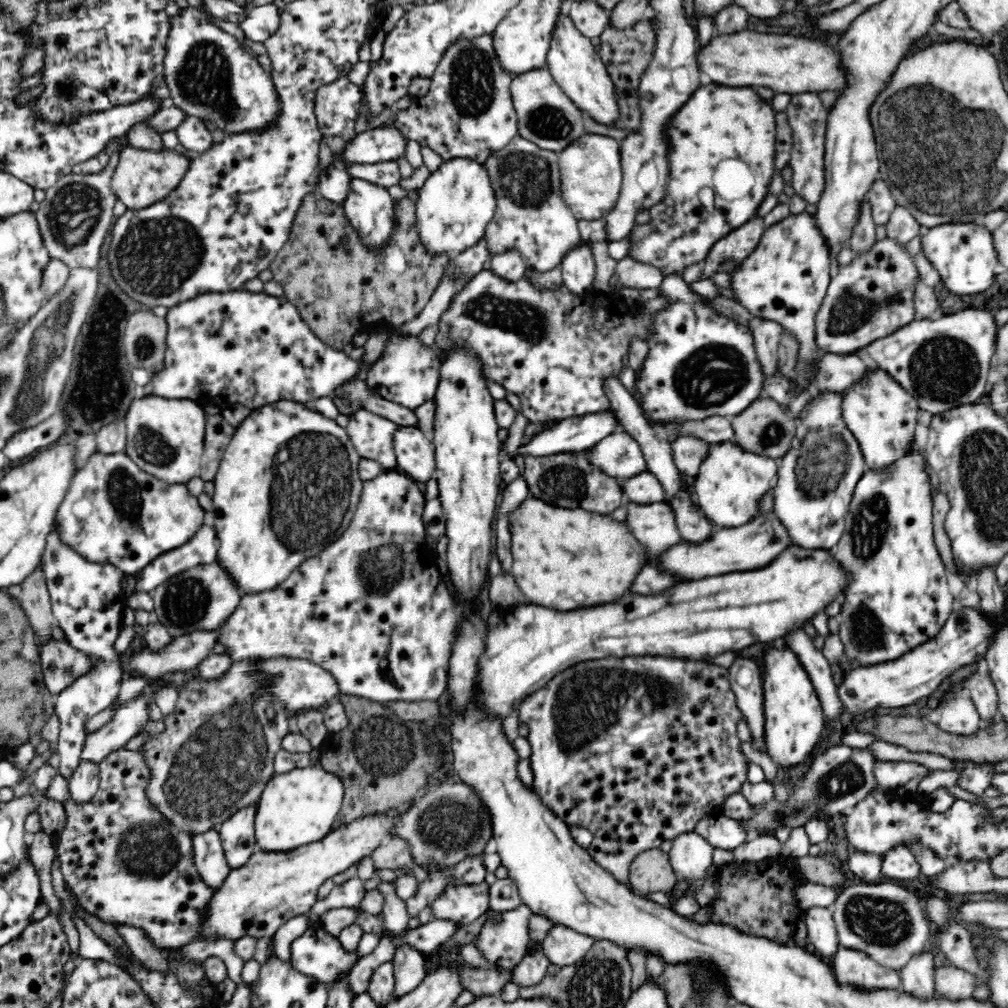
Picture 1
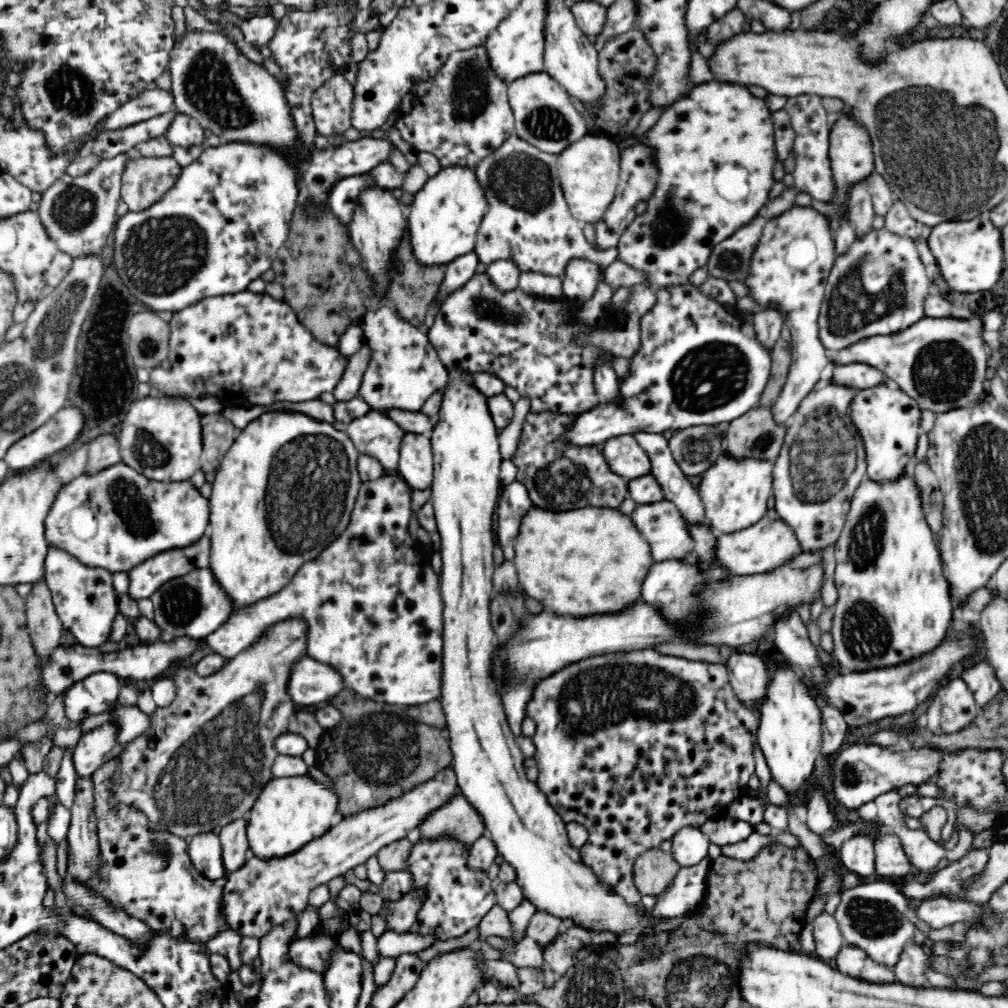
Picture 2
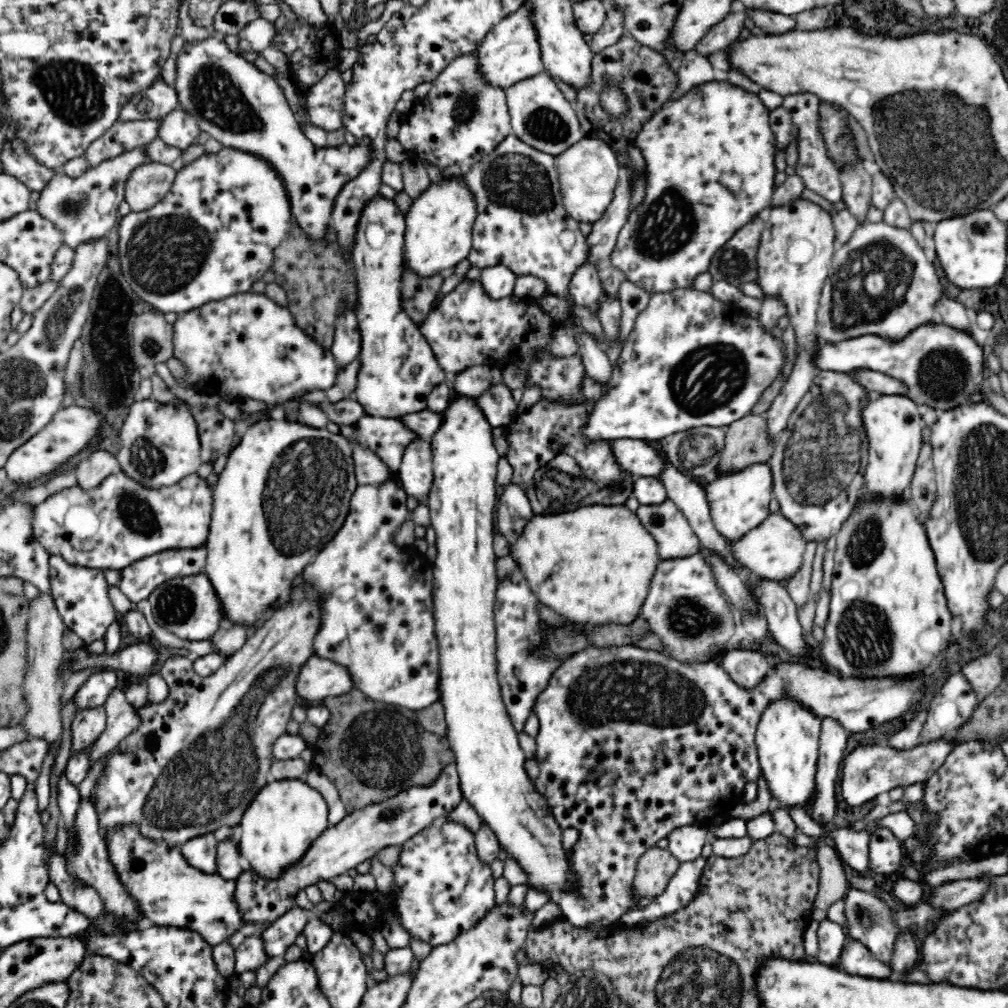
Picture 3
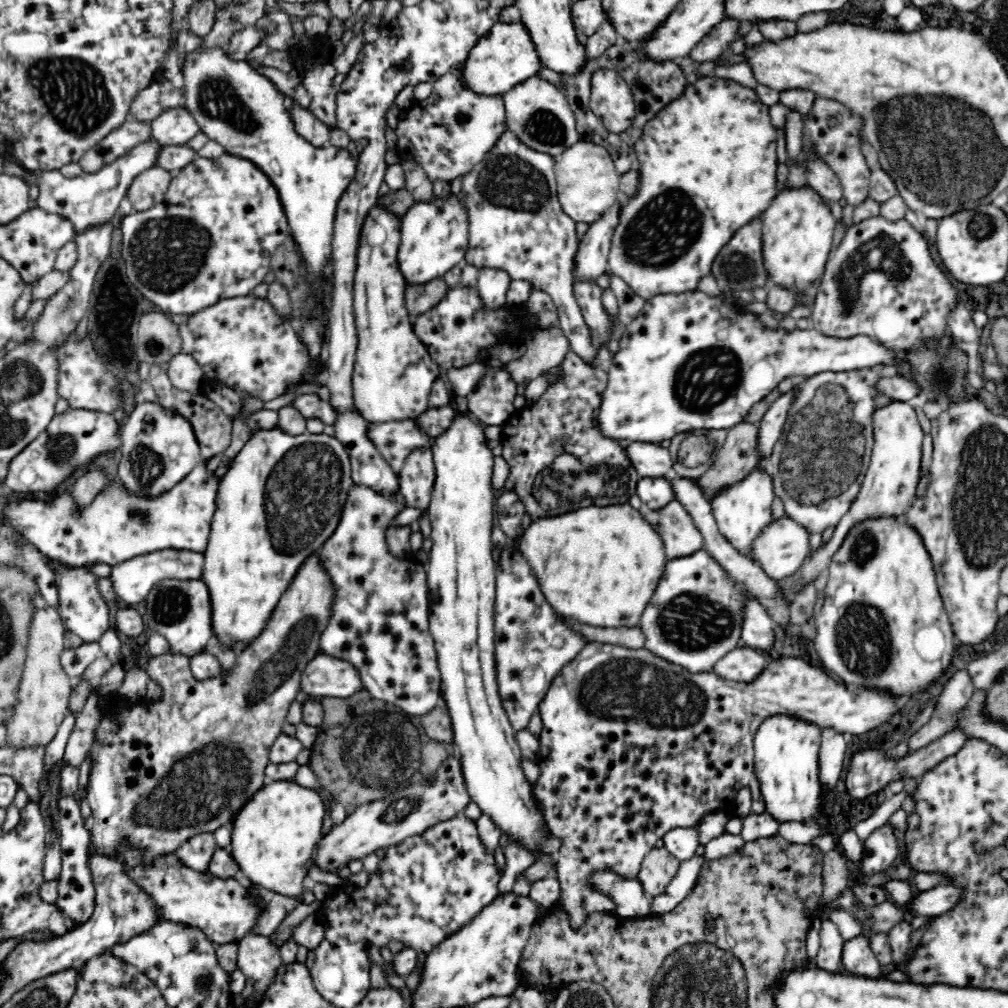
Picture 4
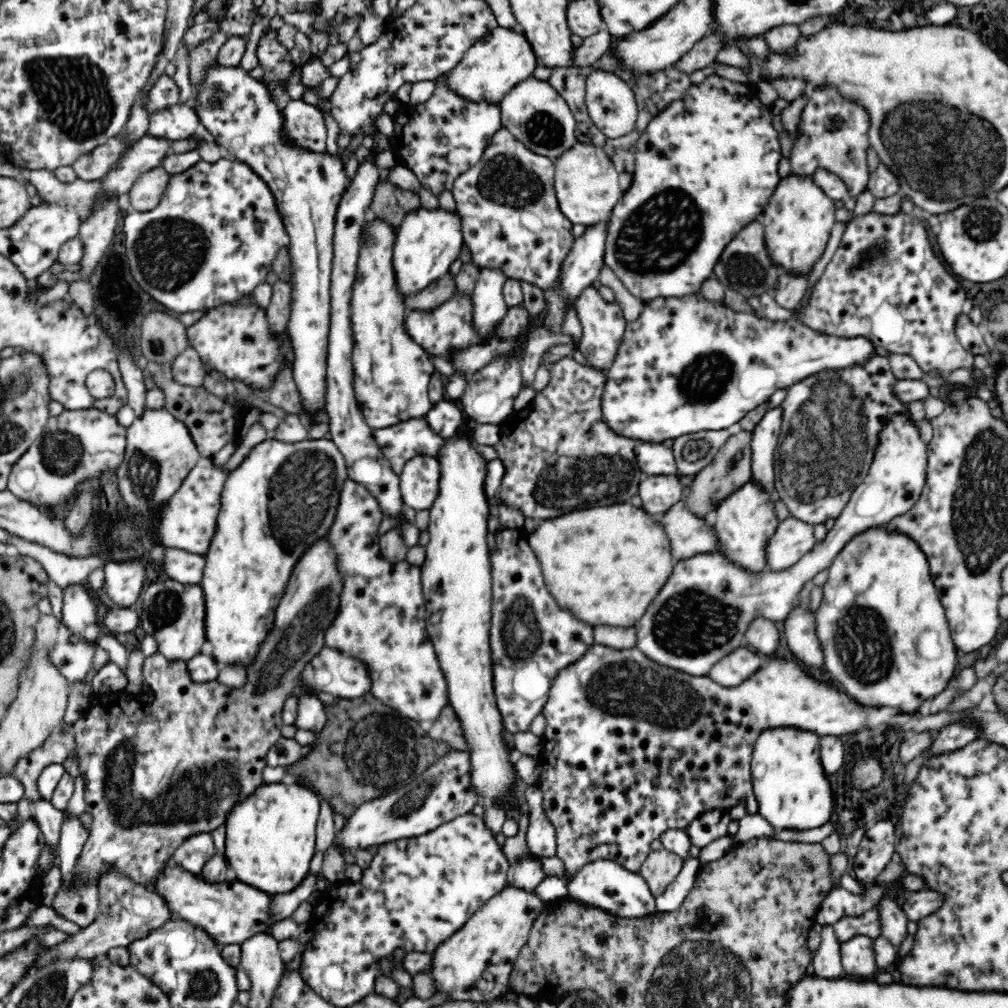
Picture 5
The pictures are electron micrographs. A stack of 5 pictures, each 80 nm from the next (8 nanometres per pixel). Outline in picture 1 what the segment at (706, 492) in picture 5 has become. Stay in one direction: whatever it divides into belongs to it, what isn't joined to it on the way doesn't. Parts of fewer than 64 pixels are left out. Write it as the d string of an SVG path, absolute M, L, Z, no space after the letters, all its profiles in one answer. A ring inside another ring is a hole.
M764 395L744 409L744 412L730 418L732 431L734 431L731 440L748 453L779 460L788 450L792 436L796 434L796 420L786 418L788 416L786 416L785 406Z

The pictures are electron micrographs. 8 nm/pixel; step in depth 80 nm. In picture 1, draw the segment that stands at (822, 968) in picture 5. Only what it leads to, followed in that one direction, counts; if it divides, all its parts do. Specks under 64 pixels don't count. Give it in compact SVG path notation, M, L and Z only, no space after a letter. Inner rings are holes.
M812 907L806 910L805 923L810 949L820 958L837 953L840 948L832 908Z

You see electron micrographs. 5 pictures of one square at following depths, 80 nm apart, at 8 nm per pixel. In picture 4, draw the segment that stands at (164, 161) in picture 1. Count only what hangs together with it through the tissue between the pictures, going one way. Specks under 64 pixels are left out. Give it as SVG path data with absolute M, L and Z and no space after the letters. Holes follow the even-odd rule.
M157 164L149 169L134 178L134 182L127 192L127 197L132 202L135 211L138 212L151 209L162 202L175 175Z

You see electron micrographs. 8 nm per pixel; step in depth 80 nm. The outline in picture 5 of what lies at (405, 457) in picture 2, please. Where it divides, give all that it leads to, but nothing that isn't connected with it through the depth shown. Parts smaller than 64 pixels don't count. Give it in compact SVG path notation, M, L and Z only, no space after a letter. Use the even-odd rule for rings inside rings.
M415 456L406 462L399 474L399 487L405 506L429 510L439 495L440 463L428 456Z

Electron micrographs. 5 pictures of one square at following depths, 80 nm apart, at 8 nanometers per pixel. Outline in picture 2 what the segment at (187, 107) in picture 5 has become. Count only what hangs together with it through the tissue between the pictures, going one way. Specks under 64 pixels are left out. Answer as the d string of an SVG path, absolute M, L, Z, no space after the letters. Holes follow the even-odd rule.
M178 111L170 126L166 128L164 136L172 146L182 146L182 148L200 146L205 143L202 126L192 116Z

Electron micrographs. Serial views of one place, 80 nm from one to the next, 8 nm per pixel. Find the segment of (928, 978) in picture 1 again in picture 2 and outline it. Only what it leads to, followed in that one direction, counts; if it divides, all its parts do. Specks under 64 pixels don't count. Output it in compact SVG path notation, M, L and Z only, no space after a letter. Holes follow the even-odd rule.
M908 942L898 958L898 962L892 966L896 982L906 986L926 987L924 972L929 969L930 954L926 952L925 943Z

